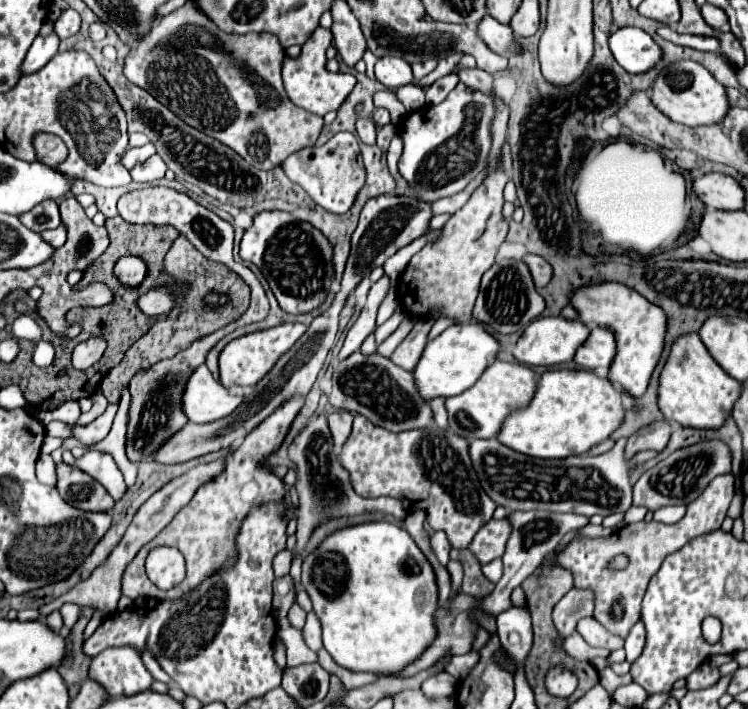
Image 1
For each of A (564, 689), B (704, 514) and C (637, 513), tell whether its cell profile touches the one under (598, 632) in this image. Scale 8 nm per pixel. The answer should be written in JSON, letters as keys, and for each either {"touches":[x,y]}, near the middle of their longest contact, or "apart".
{"A":"apart","B":{"touches":[606,629]},"C":"apart"}

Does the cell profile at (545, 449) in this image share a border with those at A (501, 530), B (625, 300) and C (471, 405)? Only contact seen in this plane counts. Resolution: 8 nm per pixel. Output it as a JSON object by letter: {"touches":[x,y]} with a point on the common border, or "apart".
{"A":"apart","B":{"touches":[612,382]},"C":{"touches":[521,408]}}

